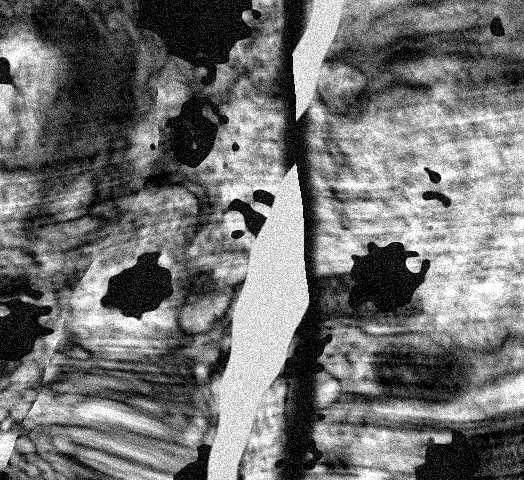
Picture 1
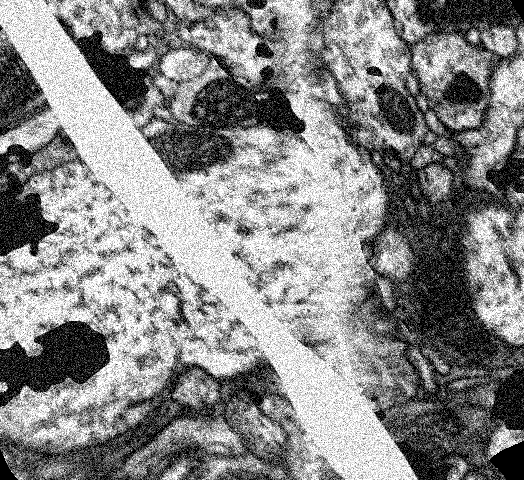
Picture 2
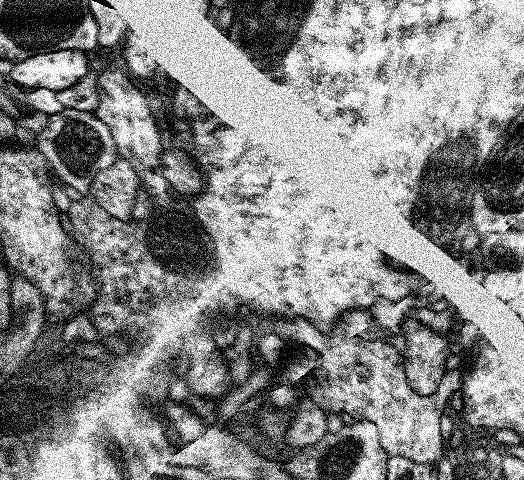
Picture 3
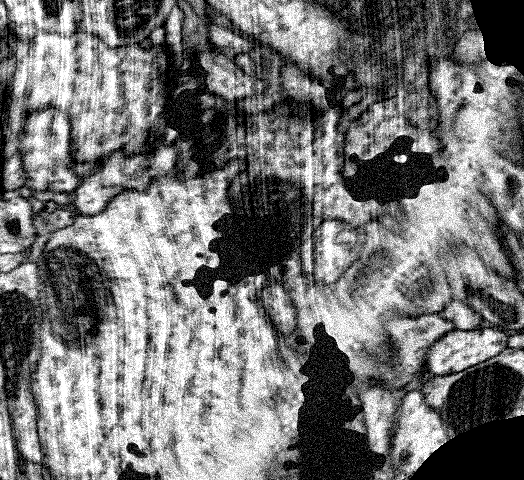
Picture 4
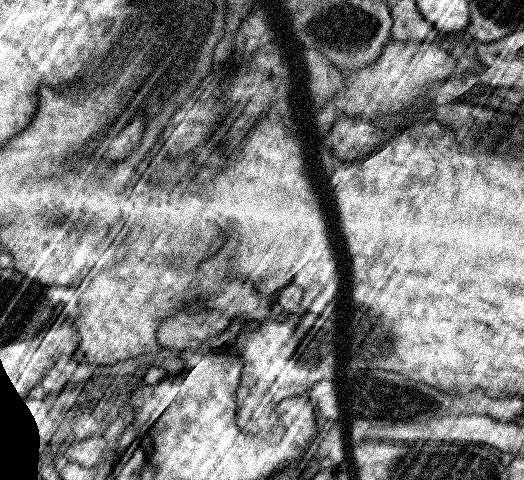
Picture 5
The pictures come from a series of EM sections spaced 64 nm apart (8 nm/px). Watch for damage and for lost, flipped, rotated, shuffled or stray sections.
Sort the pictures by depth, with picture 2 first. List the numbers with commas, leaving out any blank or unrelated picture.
2, 1, 5, 3, 4

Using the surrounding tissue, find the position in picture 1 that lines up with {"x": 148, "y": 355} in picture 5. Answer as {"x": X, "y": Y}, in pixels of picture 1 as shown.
{"x": 182, "y": 348}

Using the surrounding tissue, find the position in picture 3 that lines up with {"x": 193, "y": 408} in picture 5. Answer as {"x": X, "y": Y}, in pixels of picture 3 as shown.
{"x": 514, "y": 396}

